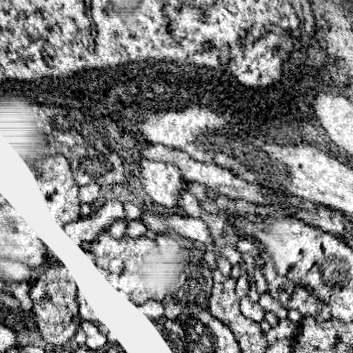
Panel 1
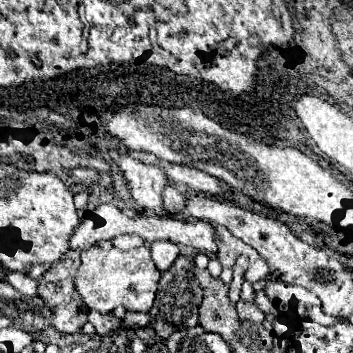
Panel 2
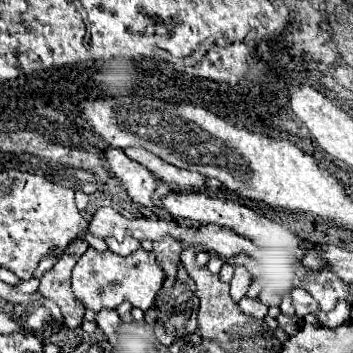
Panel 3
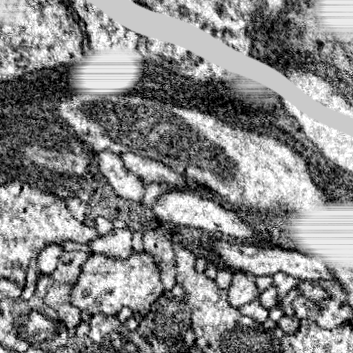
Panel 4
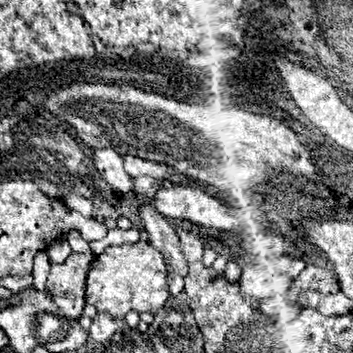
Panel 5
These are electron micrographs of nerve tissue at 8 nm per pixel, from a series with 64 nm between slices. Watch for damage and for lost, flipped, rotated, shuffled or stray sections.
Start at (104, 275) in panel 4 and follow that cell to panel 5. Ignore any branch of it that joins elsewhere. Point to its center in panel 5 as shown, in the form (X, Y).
(131, 278)

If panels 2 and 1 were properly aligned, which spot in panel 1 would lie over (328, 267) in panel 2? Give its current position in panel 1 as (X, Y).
(340, 258)

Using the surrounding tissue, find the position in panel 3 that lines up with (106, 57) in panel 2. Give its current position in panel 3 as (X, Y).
(106, 57)

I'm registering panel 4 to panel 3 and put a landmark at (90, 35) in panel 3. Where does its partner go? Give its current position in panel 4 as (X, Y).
(85, 44)

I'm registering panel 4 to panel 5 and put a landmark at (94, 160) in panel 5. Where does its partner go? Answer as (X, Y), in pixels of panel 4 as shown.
(89, 161)

